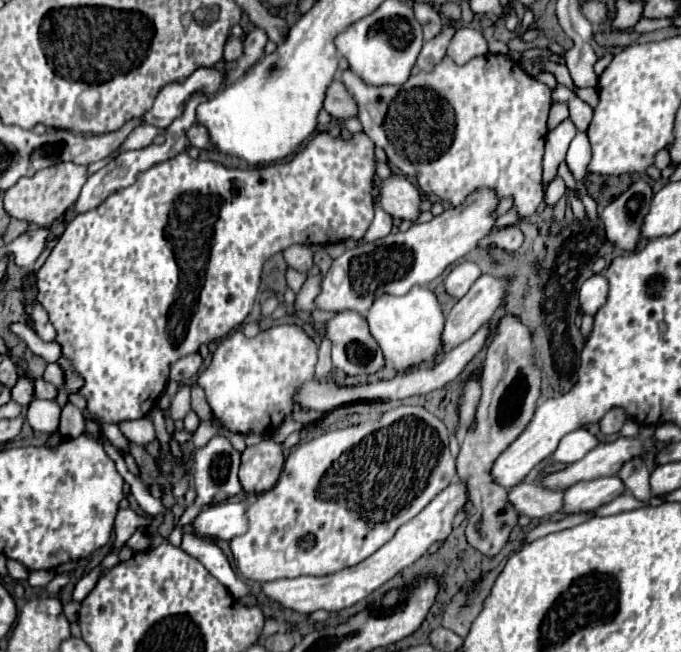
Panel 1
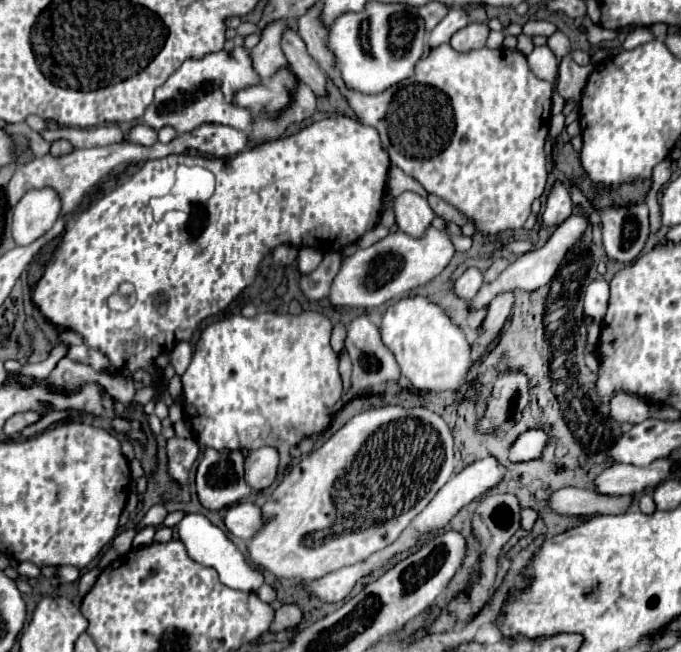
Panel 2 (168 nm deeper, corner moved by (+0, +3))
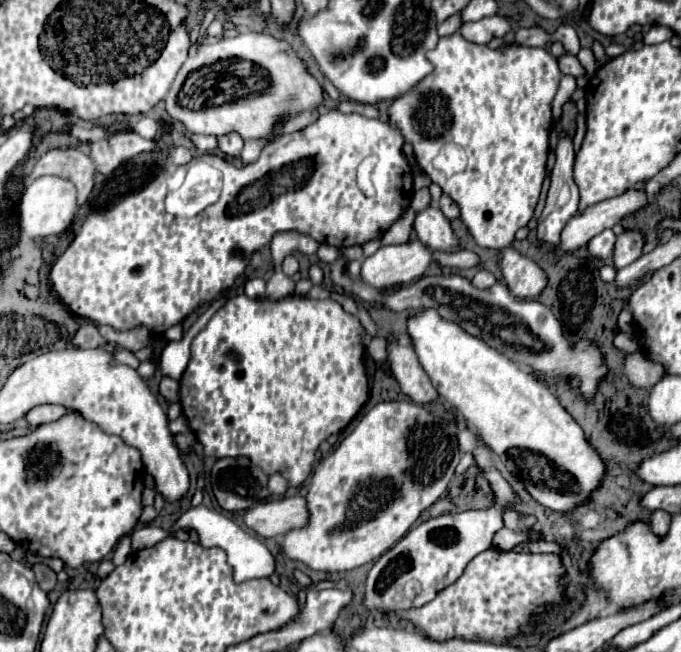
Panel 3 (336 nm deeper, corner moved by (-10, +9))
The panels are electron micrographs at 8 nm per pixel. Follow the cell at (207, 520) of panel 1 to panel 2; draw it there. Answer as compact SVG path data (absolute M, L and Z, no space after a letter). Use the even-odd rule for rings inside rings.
M240 501L222 511L226 529L238 539L250 539L262 527L262 513L250 501Z

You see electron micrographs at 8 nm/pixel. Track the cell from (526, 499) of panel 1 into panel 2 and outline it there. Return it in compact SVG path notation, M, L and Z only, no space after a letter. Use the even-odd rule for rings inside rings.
M562 487L548 497L546 507L560 515L608 515L622 513L632 503L630 495L608 497L586 489Z

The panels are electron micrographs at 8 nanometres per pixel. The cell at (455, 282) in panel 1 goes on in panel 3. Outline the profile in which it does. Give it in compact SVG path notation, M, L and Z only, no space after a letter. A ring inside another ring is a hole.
M480 269L472 279L472 285L478 289L488 289L488 287L492 287L492 283L496 283L496 277L486 269Z

